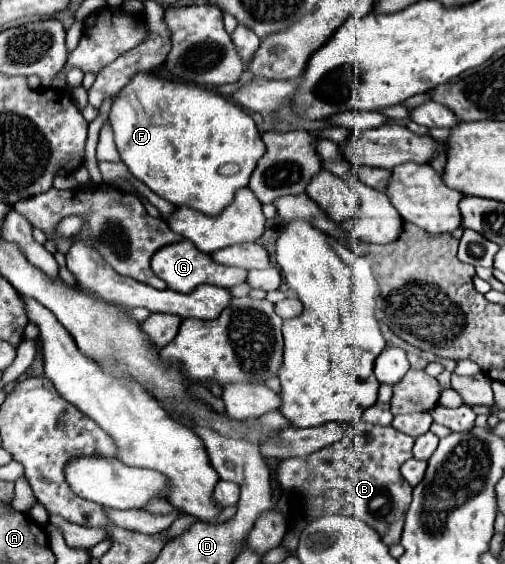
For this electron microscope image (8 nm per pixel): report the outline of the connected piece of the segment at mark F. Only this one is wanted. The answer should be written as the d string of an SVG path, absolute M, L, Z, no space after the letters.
M149 73L135 75L127 89L113 101L109 119L121 159L135 179L143 181L153 193L169 203L177 207L185 205L211 217L233 201L237 189L247 187L257 161L265 155L265 143L261 141L261 131L253 117L233 101L193 83L175 83Z

